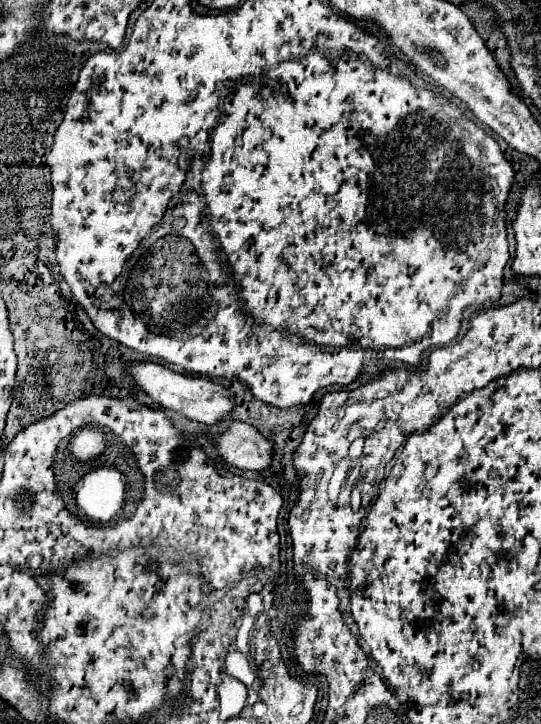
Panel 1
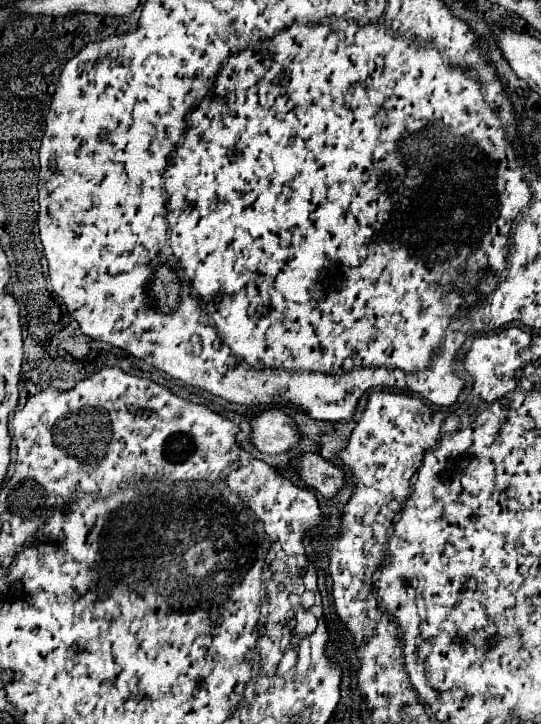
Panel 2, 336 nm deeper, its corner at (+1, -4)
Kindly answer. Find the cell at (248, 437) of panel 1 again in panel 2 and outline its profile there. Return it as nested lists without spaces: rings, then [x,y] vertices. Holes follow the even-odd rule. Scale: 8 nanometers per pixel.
[[[303,454],[297,460],[297,466],[305,484],[321,492],[325,498],[333,498],[345,486],[343,470],[319,454]]]

